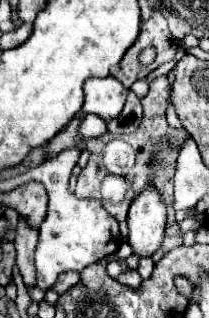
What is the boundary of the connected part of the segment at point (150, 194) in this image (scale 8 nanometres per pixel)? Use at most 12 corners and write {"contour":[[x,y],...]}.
{"contour":[[145,188],[129,208],[129,246],[151,256],[163,242],[167,206]]}

